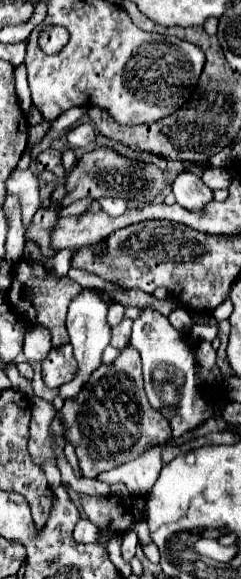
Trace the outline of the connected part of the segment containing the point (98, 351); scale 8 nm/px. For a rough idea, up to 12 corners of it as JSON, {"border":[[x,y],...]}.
{"border":[[96,289],[72,299],[66,327],[78,375],[58,387],[74,397],[110,343],[108,301]]}

